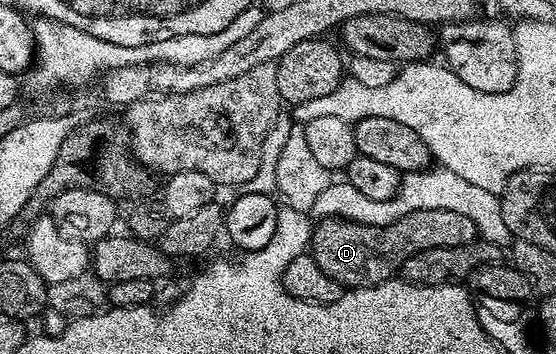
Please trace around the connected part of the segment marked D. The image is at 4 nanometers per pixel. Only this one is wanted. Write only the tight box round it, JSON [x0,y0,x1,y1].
[309,205,477,288]

